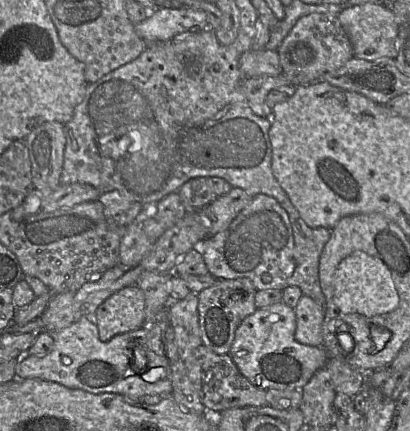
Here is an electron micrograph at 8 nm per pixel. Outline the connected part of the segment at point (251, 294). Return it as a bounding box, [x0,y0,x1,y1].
[198,278,258,355]

